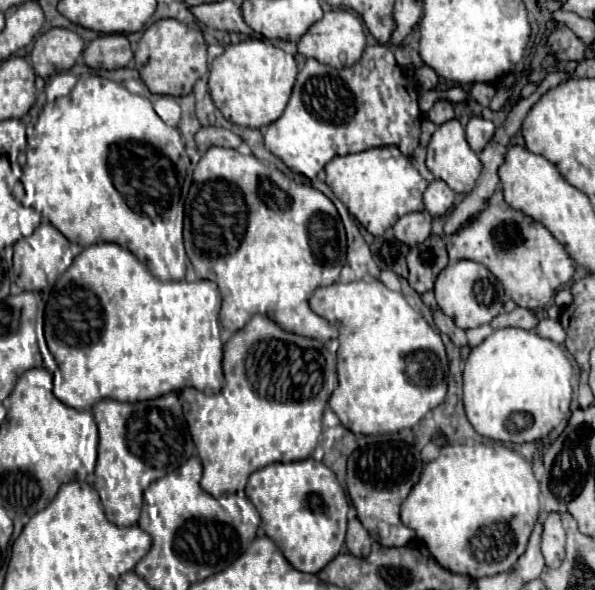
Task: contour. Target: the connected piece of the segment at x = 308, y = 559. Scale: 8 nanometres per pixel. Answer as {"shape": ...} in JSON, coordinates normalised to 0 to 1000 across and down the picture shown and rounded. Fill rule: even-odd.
{"shape":[[[514,776],[484,786],[450,786],[420,807],[413,841],[437,868],[447,908],[464,919],[497,966],[531,973],[571,936],[588,858],[580,829],[545,783]]]}

